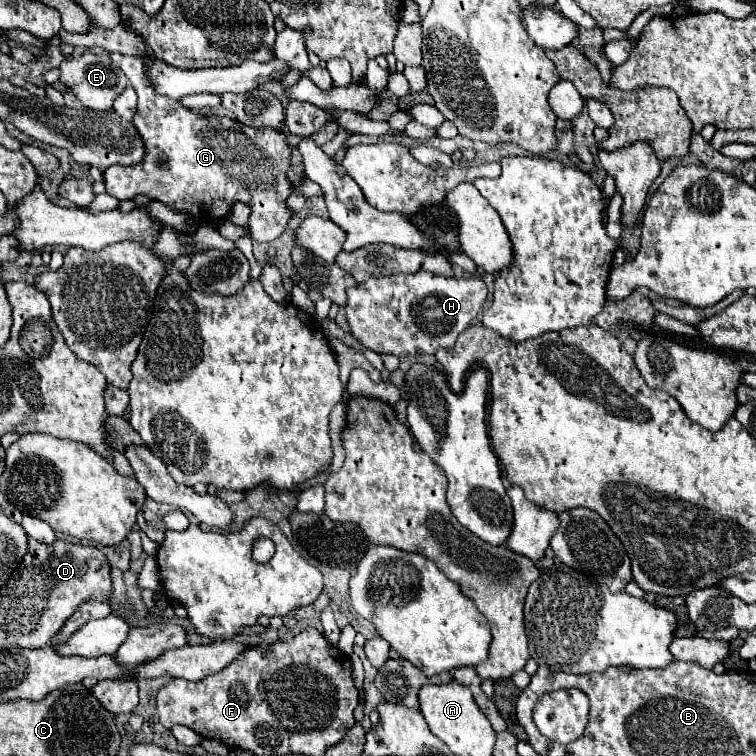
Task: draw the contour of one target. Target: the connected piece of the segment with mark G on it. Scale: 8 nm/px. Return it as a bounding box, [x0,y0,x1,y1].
[104,52,292,242]

